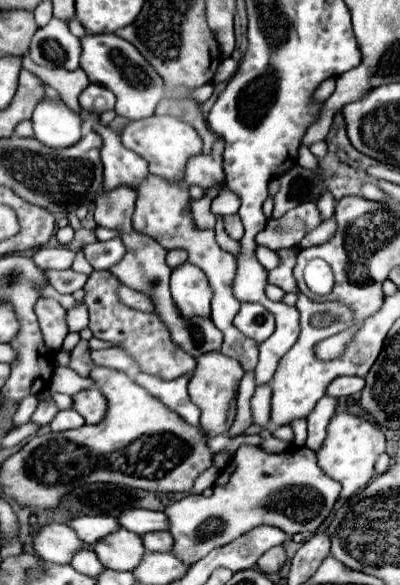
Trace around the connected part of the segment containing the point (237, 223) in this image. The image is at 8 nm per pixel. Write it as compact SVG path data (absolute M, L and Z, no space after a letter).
M233 214L233 216L223 216L223 222L225 222L227 234L229 234L233 240L240 241L241 236L244 235L244 226L241 224L241 220L235 220L235 214Z

